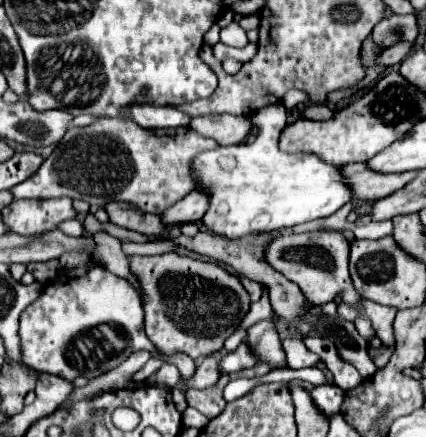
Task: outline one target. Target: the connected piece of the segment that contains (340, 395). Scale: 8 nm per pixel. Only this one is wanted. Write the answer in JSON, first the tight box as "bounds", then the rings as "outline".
{"bounds":[312,385,344,417],"outline":[[[320,385],[320,387],[314,387],[312,391],[312,399],[316,403],[316,407],[326,413],[328,417],[336,411],[340,411],[340,405],[342,405],[342,399],[344,399],[344,391],[336,385]]]}

